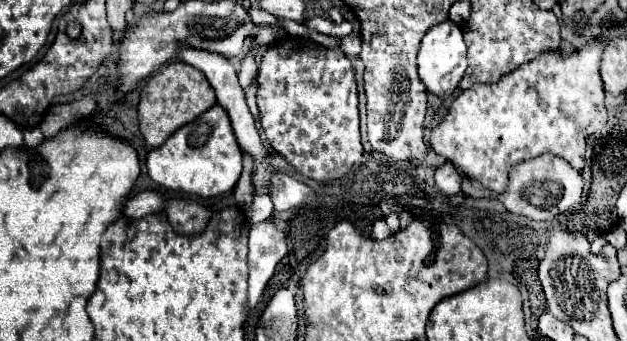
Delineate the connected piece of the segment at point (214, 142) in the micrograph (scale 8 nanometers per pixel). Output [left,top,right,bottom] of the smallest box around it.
[147,105,243,199]

